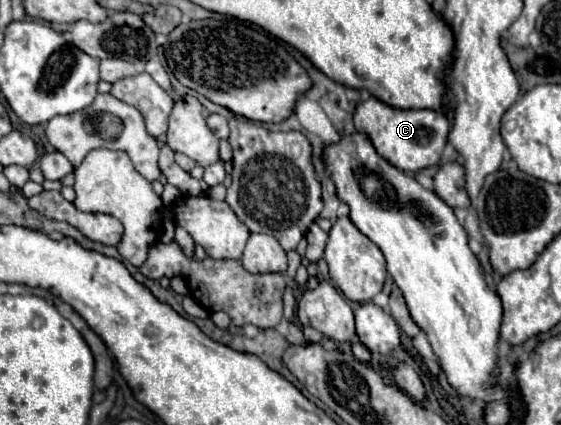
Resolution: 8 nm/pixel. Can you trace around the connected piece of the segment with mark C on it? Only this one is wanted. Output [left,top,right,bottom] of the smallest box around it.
[353,97,451,171]

